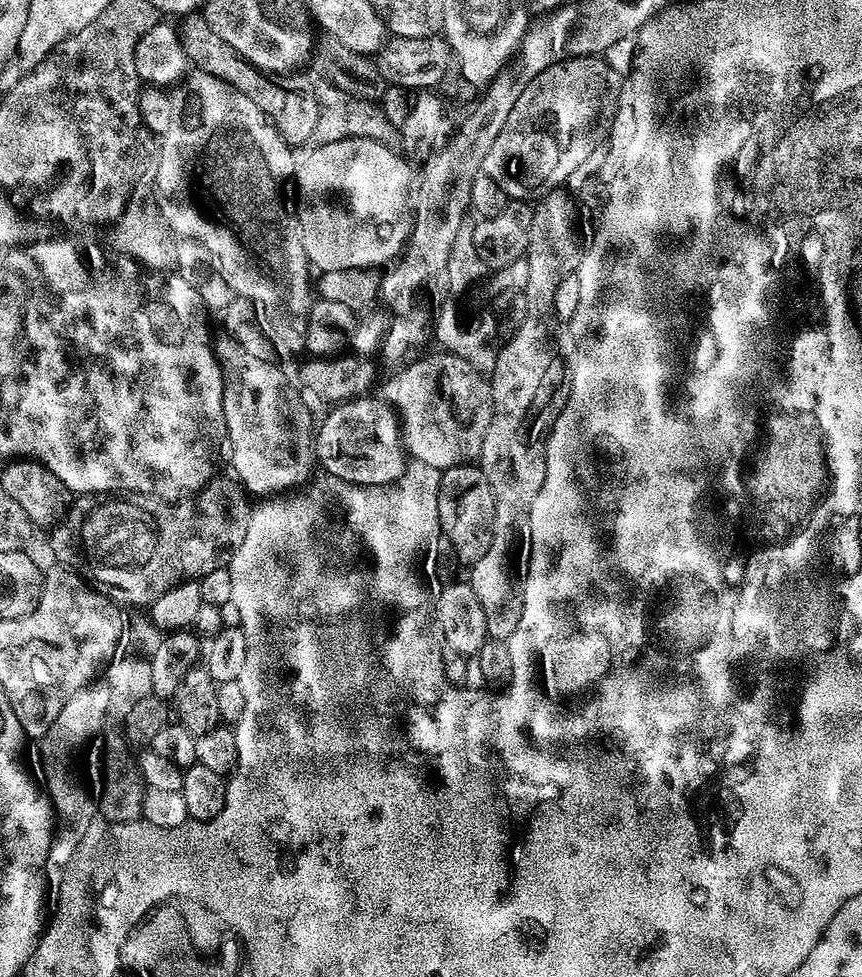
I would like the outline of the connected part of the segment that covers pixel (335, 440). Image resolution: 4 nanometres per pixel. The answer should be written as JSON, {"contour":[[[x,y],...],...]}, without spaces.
{"contour":[[[365,394],[358,396],[352,400],[346,400],[344,403],[339,403],[331,409],[327,416],[319,421],[318,427],[314,432],[314,456],[322,467],[328,471],[327,475],[334,480],[341,480],[346,484],[351,484],[357,488],[386,488],[396,484],[402,477],[404,477],[404,469],[406,467],[406,449],[402,443],[402,433],[400,430],[400,421],[396,414],[396,409],[383,398],[375,398],[372,394]]]}

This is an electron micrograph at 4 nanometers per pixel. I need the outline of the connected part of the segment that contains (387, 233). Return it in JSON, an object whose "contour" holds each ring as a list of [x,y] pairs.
{"contour":[[[370,138],[332,140],[328,144],[316,144],[313,149],[305,160],[297,163],[294,181],[302,205],[299,217],[304,226],[309,265],[320,272],[351,268],[376,270],[387,260],[395,261],[403,253],[416,225],[417,169],[412,169],[415,167],[395,147]]]}

